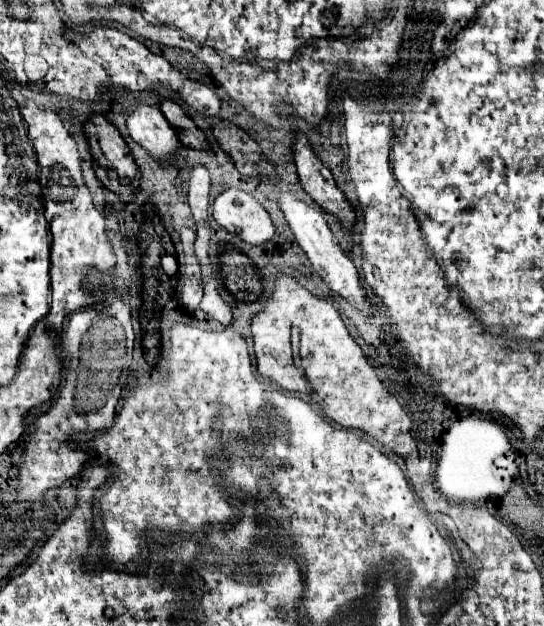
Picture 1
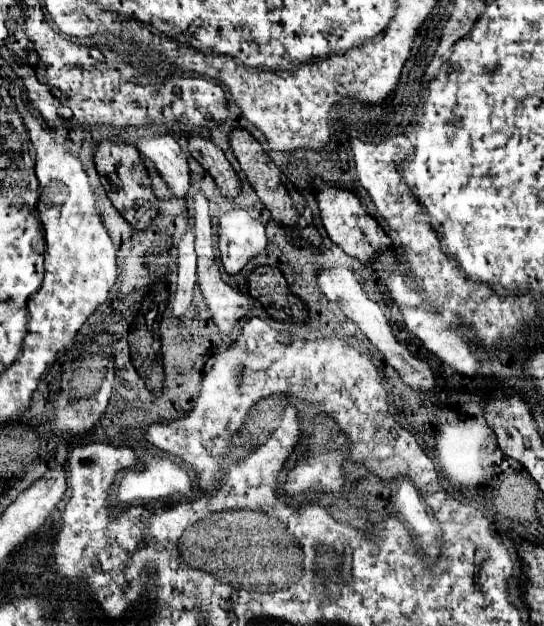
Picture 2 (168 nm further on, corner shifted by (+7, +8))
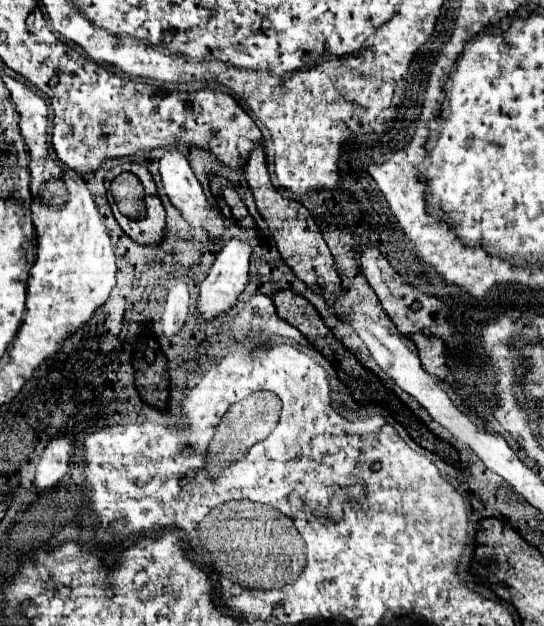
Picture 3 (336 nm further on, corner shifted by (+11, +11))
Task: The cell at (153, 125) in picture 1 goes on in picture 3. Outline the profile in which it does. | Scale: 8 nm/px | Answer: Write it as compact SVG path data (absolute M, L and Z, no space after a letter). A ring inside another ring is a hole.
M168 148L164 152L164 156L158 160L158 166L160 166L160 176L162 176L162 184L164 184L164 190L170 198L170 202L182 212L182 216L196 228L204 228L208 232L208 236L214 236L214 238L220 238L222 232L224 232L224 226L222 226L222 216L218 212L214 212L202 192L202 186L200 182L196 180L192 168L190 168L190 162L186 160L186 156L182 152L178 152L176 148Z

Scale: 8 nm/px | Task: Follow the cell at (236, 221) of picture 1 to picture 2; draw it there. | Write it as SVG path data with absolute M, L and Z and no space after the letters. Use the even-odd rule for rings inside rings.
M234 209L220 217L218 239L222 265L228 275L240 273L268 245L264 225L244 209Z

